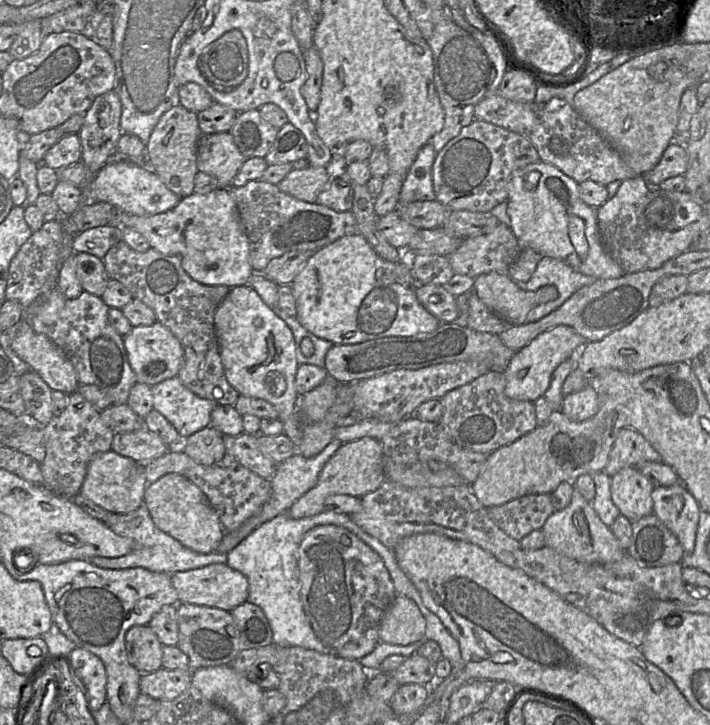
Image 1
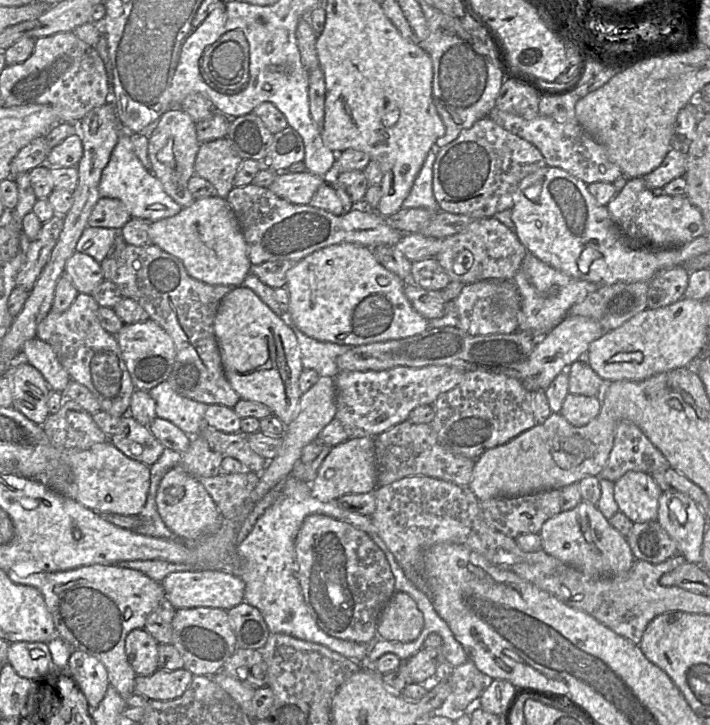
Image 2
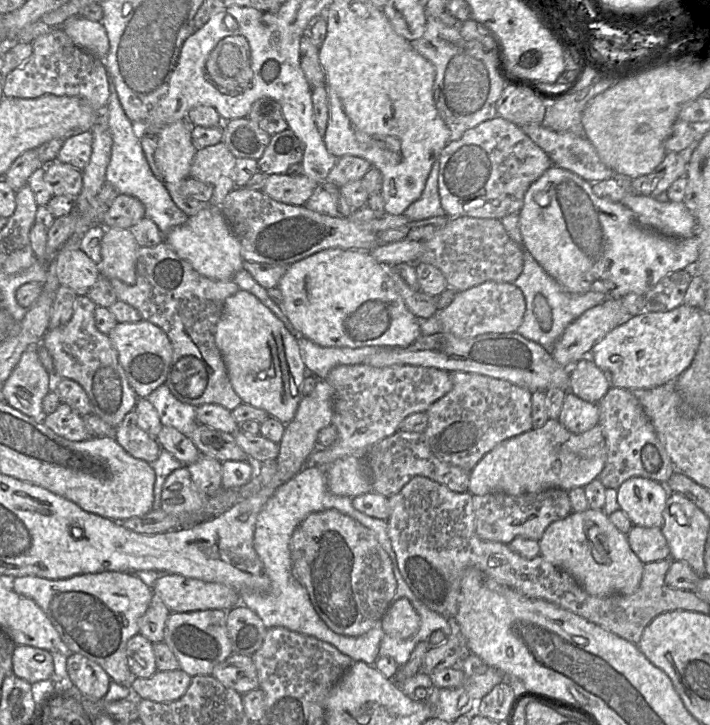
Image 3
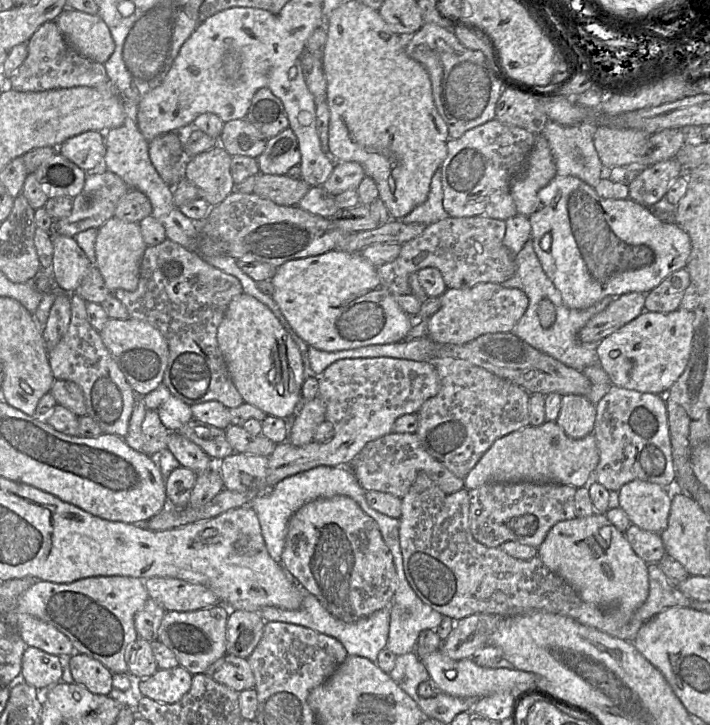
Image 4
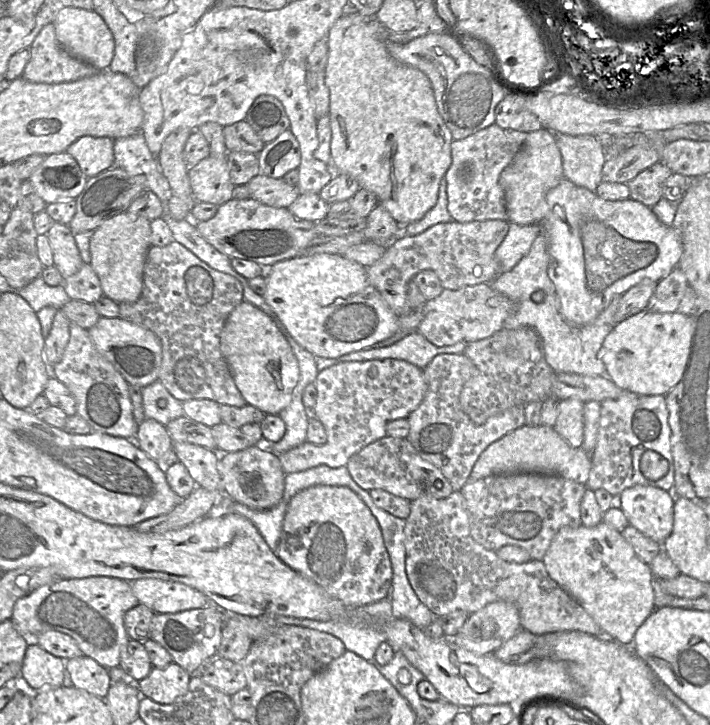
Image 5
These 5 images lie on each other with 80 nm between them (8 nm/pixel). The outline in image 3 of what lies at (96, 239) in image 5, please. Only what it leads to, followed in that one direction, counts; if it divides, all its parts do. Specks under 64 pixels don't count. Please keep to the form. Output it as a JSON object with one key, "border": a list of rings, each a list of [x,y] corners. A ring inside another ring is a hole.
{"border":[[[106,228],[101,242],[101,274],[109,280],[116,278],[128,285],[134,285],[137,251],[140,247],[130,229]]]}

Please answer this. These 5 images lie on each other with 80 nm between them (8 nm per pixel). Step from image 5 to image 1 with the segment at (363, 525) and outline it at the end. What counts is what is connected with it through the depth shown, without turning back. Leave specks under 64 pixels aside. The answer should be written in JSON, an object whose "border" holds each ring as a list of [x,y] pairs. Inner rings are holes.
{"border":[[[318,525],[302,539],[298,549],[300,598],[303,610],[320,642],[340,658],[360,660],[380,642],[380,622],[395,595],[395,587],[380,555],[349,530]]]}

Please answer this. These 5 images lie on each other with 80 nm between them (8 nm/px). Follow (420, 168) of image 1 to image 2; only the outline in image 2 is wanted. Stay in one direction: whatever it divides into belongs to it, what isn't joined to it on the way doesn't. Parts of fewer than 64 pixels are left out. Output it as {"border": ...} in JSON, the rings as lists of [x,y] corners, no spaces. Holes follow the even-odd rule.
{"border":[[[435,143],[433,148],[428,152],[423,165],[417,174],[414,183],[411,187],[411,190],[408,194],[408,196],[405,198],[405,200],[402,203],[403,208],[426,208],[432,212],[439,212],[439,205],[434,197],[433,194],[433,165],[437,156],[437,153],[439,151],[439,148],[435,148]]]}

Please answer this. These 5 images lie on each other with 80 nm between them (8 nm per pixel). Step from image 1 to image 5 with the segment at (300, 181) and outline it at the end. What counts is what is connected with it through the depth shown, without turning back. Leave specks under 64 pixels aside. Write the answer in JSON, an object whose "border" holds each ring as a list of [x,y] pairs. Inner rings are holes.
{"border":[[[261,174],[253,177],[248,187],[251,198],[274,208],[288,208],[300,195],[298,187],[287,184],[283,178],[275,179]]]}

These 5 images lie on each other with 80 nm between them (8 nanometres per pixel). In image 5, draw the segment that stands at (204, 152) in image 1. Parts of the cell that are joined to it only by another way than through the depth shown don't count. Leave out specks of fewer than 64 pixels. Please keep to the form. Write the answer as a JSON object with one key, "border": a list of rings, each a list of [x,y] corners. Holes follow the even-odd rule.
{"border":[[[209,156],[188,167],[189,183],[197,202],[220,206],[232,199],[232,183],[226,158]]]}

